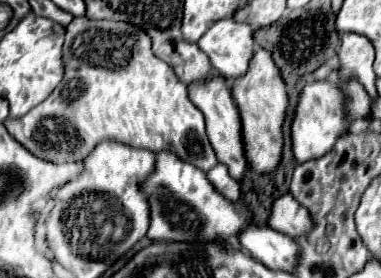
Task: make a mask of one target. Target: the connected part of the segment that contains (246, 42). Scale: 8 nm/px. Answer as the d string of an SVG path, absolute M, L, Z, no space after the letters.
M232 17L220 19L202 35L198 47L224 79L236 79L246 73L250 55L254 55L252 27Z

